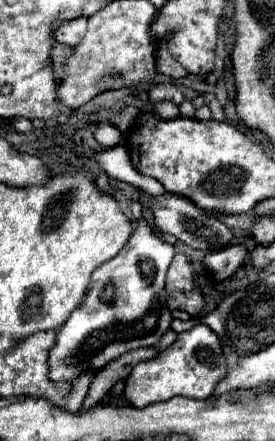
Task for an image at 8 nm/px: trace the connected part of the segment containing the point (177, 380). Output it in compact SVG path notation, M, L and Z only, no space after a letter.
M196 324L192 330L178 334L176 342L166 348L158 358L134 366L132 374L126 378L124 398L136 408L144 408L154 402L164 402L174 396L206 400L224 374L226 364L218 336L206 324Z

